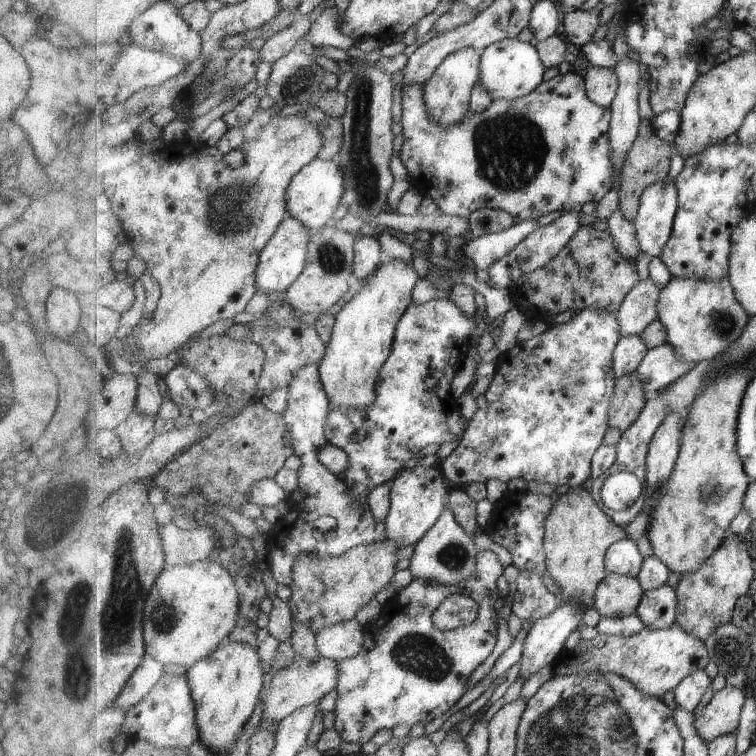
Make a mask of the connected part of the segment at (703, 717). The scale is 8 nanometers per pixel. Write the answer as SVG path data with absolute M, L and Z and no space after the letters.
M726 685L713 694L708 704L695 715L695 726L701 738L709 744L721 735L737 732L741 712L747 700L747 690Z

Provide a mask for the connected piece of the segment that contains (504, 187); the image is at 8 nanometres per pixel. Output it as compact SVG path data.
M570 70L566 74L558 74L552 79L540 84L531 94L525 95L520 99L508 101L507 99L499 99L493 101L491 108L481 114L473 114L471 111L468 115L457 124L447 127L446 129L440 124L435 124L432 117L428 113L428 105L424 101L424 85L409 85L402 90L402 131L398 140L399 154L402 164L409 172L409 179L413 188L417 189L424 196L429 196L438 210L445 214L456 217L470 218L472 212L479 209L499 209L507 211L516 218L516 222L520 223L524 220L539 220L545 214L551 214L556 210L561 211L566 204L585 204L585 202L599 202L604 199L613 188L612 179L616 174L612 161L612 149L610 148L610 138L608 135L610 122L612 119L611 107L603 108L601 105L595 104L588 95L586 87L586 78L584 73Z

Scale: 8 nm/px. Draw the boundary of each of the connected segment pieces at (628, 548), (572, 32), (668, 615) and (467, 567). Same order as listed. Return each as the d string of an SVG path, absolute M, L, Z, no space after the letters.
M629 538L621 539L613 543L606 554L606 571L637 578L644 560L637 542Z
M575 9L563 12L562 33L574 50L590 43L601 26L601 11Z
M664 584L660 589L644 591L636 613L650 629L668 629L676 624L678 604L676 590Z
M447 504L444 514L432 530L414 546L414 552L409 559L409 569L415 579L427 579L442 585L457 585L474 573L478 553L473 536L457 522L455 513Z

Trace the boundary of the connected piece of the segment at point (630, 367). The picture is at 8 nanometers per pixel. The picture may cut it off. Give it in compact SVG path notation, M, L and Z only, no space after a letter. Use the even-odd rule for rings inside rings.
M640 335L622 336L613 357L613 370L616 377L621 378L635 372L648 350L648 346Z

